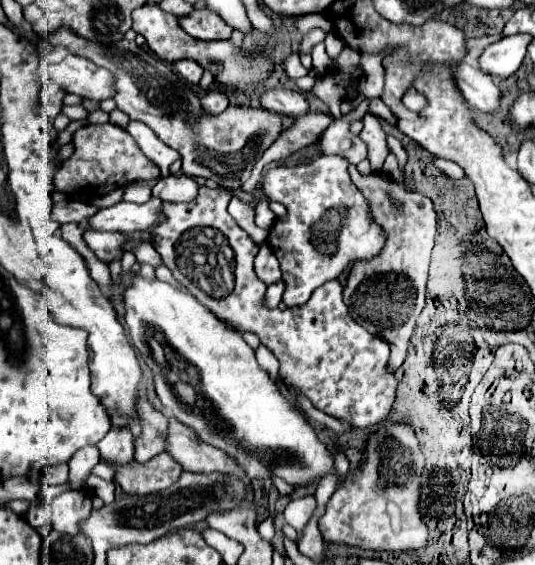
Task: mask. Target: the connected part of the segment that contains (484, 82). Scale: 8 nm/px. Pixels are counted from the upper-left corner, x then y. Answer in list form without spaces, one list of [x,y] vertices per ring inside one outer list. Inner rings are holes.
[[[459,62],[455,66],[455,78],[457,78],[457,86],[471,110],[491,114],[499,108],[501,90],[497,88],[497,84],[491,80],[489,74],[485,74],[479,68],[469,66],[467,62]]]

